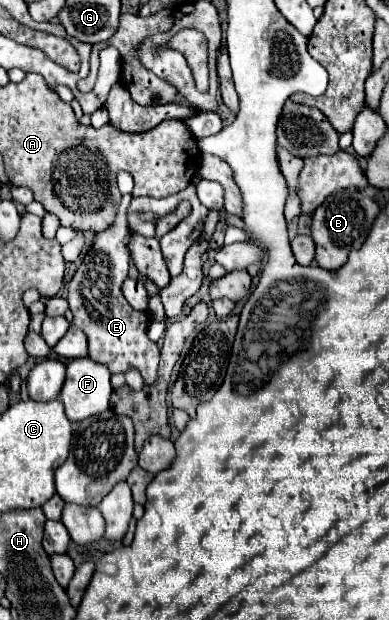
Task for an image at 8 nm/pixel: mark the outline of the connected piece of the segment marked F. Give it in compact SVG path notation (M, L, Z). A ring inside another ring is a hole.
M75 358L67 364L67 378L59 400L71 422L101 414L109 408L111 372L91 358Z

